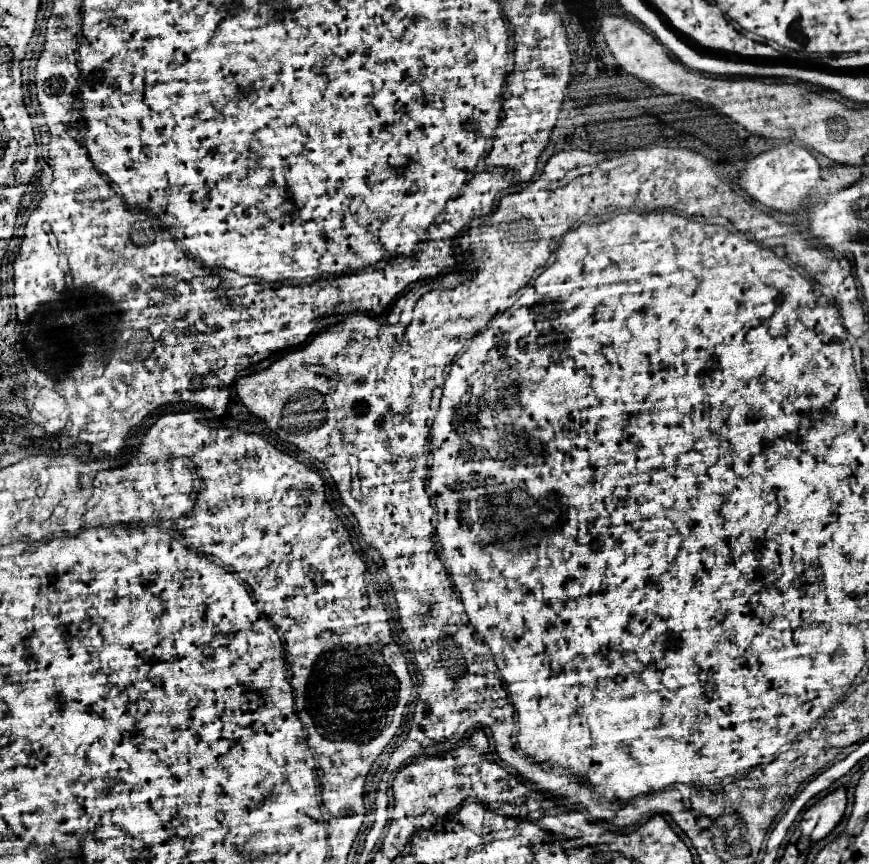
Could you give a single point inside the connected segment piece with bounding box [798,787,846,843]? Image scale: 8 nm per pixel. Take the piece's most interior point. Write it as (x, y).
(820, 819)

